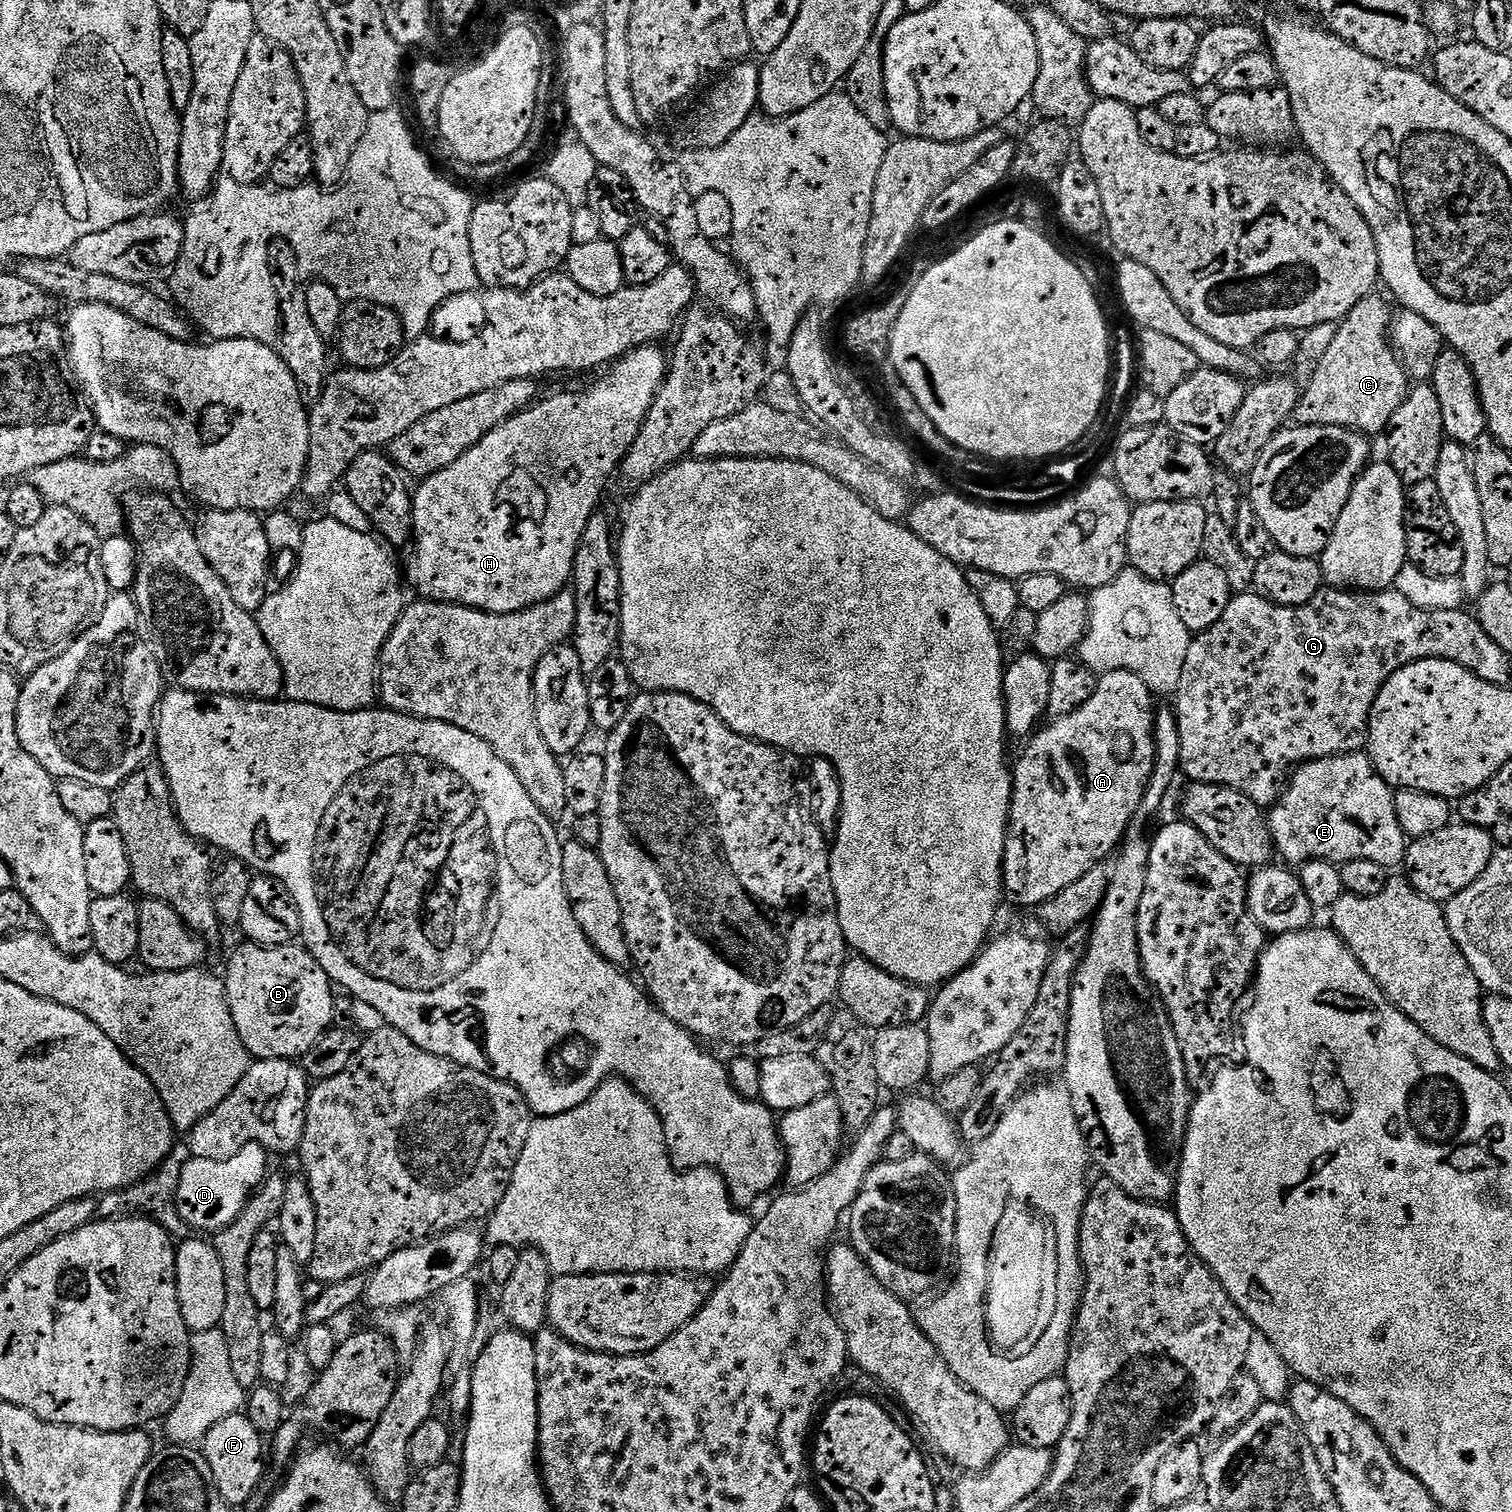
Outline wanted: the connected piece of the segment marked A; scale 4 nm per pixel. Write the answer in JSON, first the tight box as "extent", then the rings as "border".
{"extent":[1002,672,1156,909],"border":[[[1105,672],[1095,681],[1090,698],[1074,714],[1066,718],[1055,721],[1043,732],[1037,731],[1035,735],[1027,741],[1024,753],[1020,756],[1016,768],[1011,773],[1012,778],[1012,805],[1008,811],[1008,833],[1004,843],[1004,873],[1002,892],[1012,904],[1017,904],[1020,908],[1039,909],[1040,905],[1046,903],[1050,898],[1054,898],[1068,886],[1074,886],[1074,882],[1081,880],[1090,869],[1103,865],[1104,859],[1108,855],[1119,849],[1123,839],[1128,834],[1128,827],[1132,825],[1132,820],[1136,816],[1136,811],[1140,809],[1140,803],[1144,797],[1144,791],[1148,785],[1148,780],[1152,777],[1152,767],[1156,764],[1156,745],[1154,741],[1154,707],[1148,701],[1150,697],[1149,689],[1145,688],[1143,680],[1138,676],[1133,676],[1130,672]]]}

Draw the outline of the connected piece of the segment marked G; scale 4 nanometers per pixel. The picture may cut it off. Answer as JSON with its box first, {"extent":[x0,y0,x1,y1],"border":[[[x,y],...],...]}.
{"extent":[1174,590,1509,810],"border":[[[1321,590],[1316,597],[1305,604],[1303,608],[1282,608],[1275,604],[1269,604],[1260,596],[1233,595],[1232,600],[1222,613],[1222,618],[1210,626],[1210,630],[1199,633],[1189,643],[1186,654],[1186,666],[1182,666],[1182,678],[1178,682],[1174,693],[1174,711],[1178,722],[1178,738],[1180,739],[1181,753],[1188,752],[1237,752],[1240,756],[1252,756],[1255,752],[1273,752],[1276,756],[1284,756],[1292,752],[1293,764],[1288,760],[1188,760],[1181,759],[1180,772],[1188,775],[1192,782],[1200,786],[1215,786],[1220,790],[1231,790],[1239,793],[1245,800],[1256,805],[1261,810],[1271,809],[1272,805],[1279,801],[1282,789],[1285,787],[1285,777],[1293,771],[1294,765],[1304,766],[1315,760],[1329,760],[1332,756],[1356,754],[1368,743],[1368,717],[1372,715],[1372,707],[1382,690],[1382,686],[1400,668],[1407,664],[1414,664],[1419,660],[1449,660],[1458,666],[1465,668],[1467,672],[1477,676],[1483,684],[1493,684],[1496,688],[1504,688],[1508,680],[1509,657],[1488,637],[1476,623],[1471,615],[1460,616],[1455,612],[1421,612],[1419,608],[1413,608],[1410,602],[1402,598],[1402,594],[1395,590],[1385,590],[1375,594],[1341,594],[1336,590]]]}

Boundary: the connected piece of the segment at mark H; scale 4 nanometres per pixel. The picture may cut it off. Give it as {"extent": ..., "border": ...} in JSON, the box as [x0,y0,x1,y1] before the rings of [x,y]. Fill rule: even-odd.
{"extent":[406,346,669,616],"border":[[[660,346],[636,348],[629,352],[623,360],[616,361],[607,369],[608,377],[597,384],[589,386],[585,392],[562,392],[552,396],[549,400],[538,402],[525,412],[512,416],[502,426],[495,430],[470,449],[458,462],[454,462],[446,470],[434,476],[429,476],[415,489],[412,496],[412,561],[406,568],[406,580],[412,583],[417,597],[437,604],[454,604],[462,608],[474,608],[477,612],[487,612],[493,616],[509,616],[515,612],[525,612],[528,608],[536,608],[539,604],[546,604],[554,597],[561,595],[569,587],[572,578],[572,567],[576,551],[580,545],[582,534],[586,530],[586,522],[601,507],[600,499],[604,496],[604,487],[608,479],[617,475],[620,463],[627,456],[634,438],[638,438],[638,430],[644,425],[650,406],[654,398],[664,387],[664,378],[668,374],[669,357]]]}

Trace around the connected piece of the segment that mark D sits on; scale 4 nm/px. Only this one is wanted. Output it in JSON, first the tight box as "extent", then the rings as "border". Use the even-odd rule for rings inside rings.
{"extent":[175,1143,268,1234],"border":[[[257,1143],[244,1146],[228,1160],[189,1159],[180,1169],[177,1180],[175,1215],[178,1214],[182,1223],[209,1234],[225,1228],[237,1220],[249,1198],[267,1179],[268,1159],[267,1149]]]}

